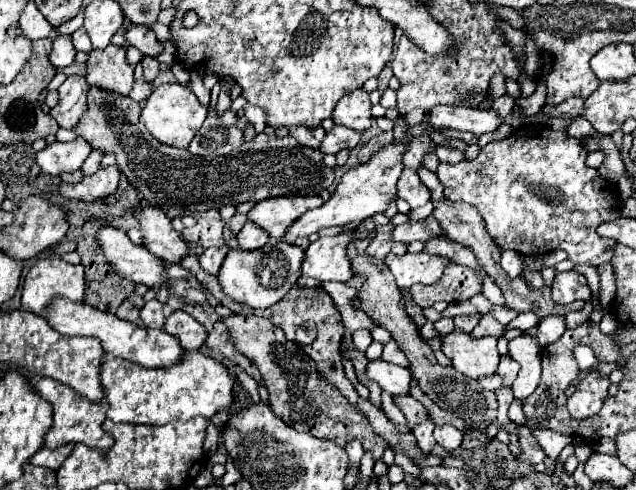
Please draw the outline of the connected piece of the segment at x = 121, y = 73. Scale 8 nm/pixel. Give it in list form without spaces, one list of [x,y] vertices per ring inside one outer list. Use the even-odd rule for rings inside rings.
[[[108,45],[106,49],[92,49],[88,57],[88,85],[102,91],[128,97],[134,87],[134,69],[126,63],[124,49]]]

